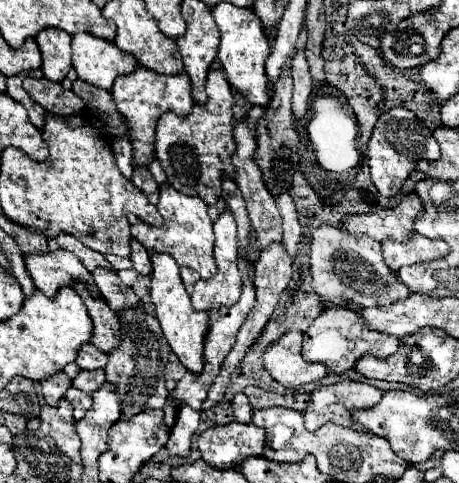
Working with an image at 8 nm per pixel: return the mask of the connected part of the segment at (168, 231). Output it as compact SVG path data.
M163 182L159 186L159 202L157 210L163 216L161 226L151 226L137 218L135 214L129 214L131 222L131 234L149 250L149 252L165 252L175 258L179 266L189 266L201 274L201 278L211 278L217 272L215 260L213 260L213 222L207 216L207 204L199 196L187 196L183 192L177 192L169 182Z

